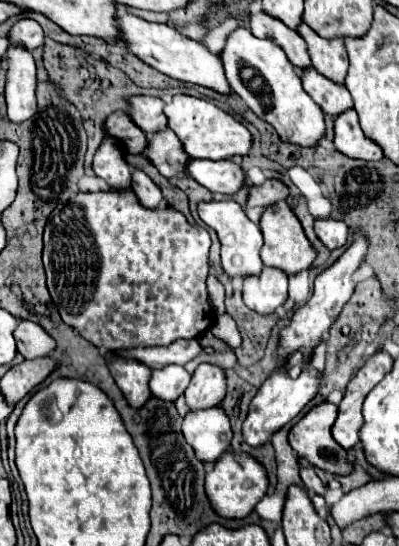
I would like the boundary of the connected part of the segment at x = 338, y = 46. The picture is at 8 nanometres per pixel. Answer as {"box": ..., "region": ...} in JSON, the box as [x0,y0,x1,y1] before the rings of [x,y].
{"box":[298,22,348,84],"region":[[[304,22],[298,26],[298,34],[308,44],[312,66],[318,72],[322,72],[326,78],[344,84],[344,76],[348,70],[348,56],[344,42],[340,38],[322,38]]]}

